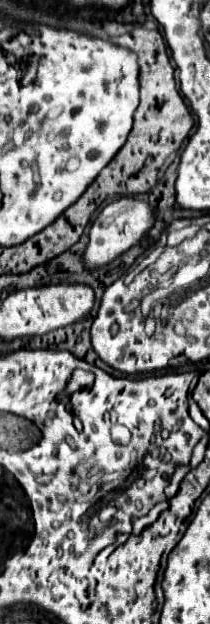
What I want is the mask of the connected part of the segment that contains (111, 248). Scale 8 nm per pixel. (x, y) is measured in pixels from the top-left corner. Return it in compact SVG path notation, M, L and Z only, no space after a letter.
M123 196L111 204L107 204L101 214L95 218L91 230L89 230L89 244L83 252L83 264L85 270L95 270L101 266L111 264L117 256L127 252L131 246L135 246L153 226L157 220L157 212L153 212L153 206L149 206L145 200Z

